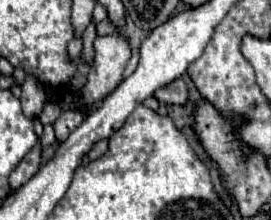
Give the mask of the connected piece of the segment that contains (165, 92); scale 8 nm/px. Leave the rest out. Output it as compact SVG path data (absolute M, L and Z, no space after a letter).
M176 78L168 86L162 86L160 90L156 90L154 98L158 102L164 102L164 104L186 104L186 100L188 100L188 88L186 88L182 78Z

